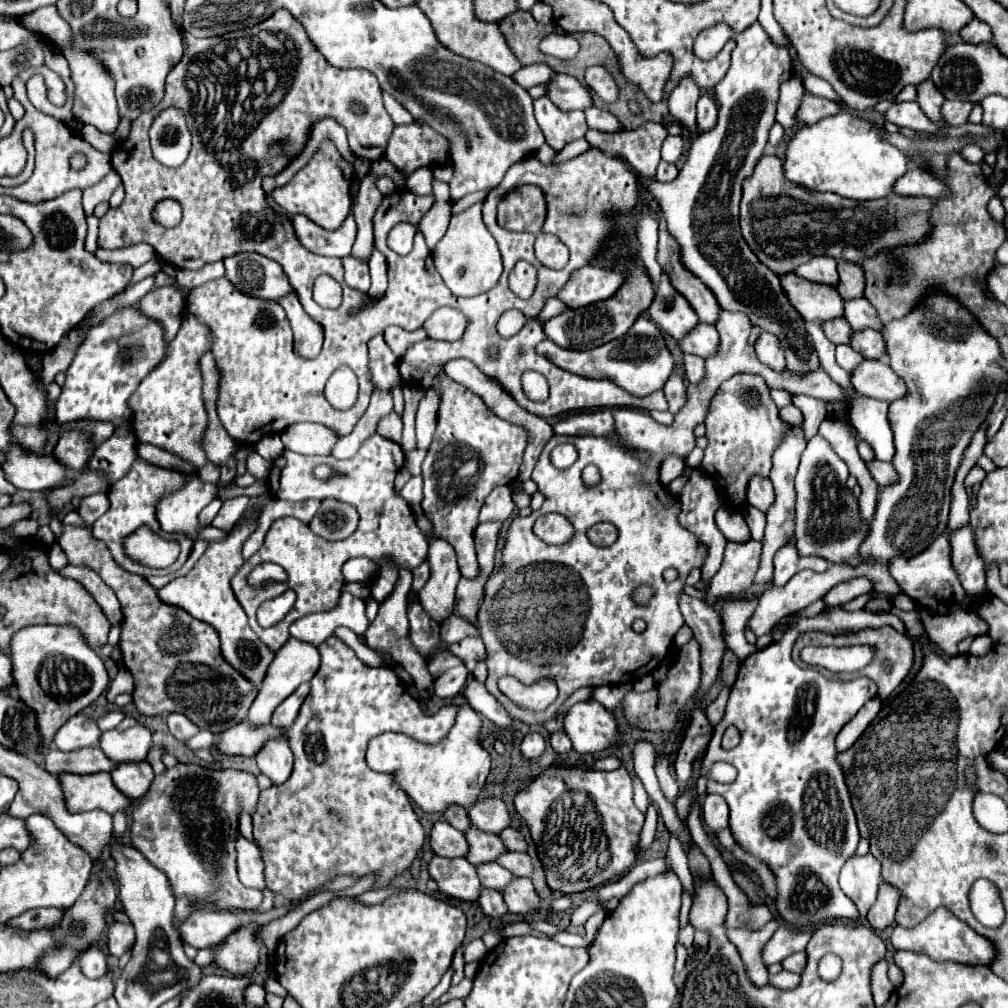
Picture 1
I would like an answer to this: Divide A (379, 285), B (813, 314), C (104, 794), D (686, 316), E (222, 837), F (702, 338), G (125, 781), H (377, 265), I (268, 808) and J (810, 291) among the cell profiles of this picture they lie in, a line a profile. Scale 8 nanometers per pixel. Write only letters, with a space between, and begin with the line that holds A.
A H
B J
C
D
E
F
G
I

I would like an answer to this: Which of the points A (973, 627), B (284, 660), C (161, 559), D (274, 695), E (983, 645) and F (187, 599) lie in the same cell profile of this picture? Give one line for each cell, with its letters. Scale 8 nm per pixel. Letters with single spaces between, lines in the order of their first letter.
A
B D
C
E
F

